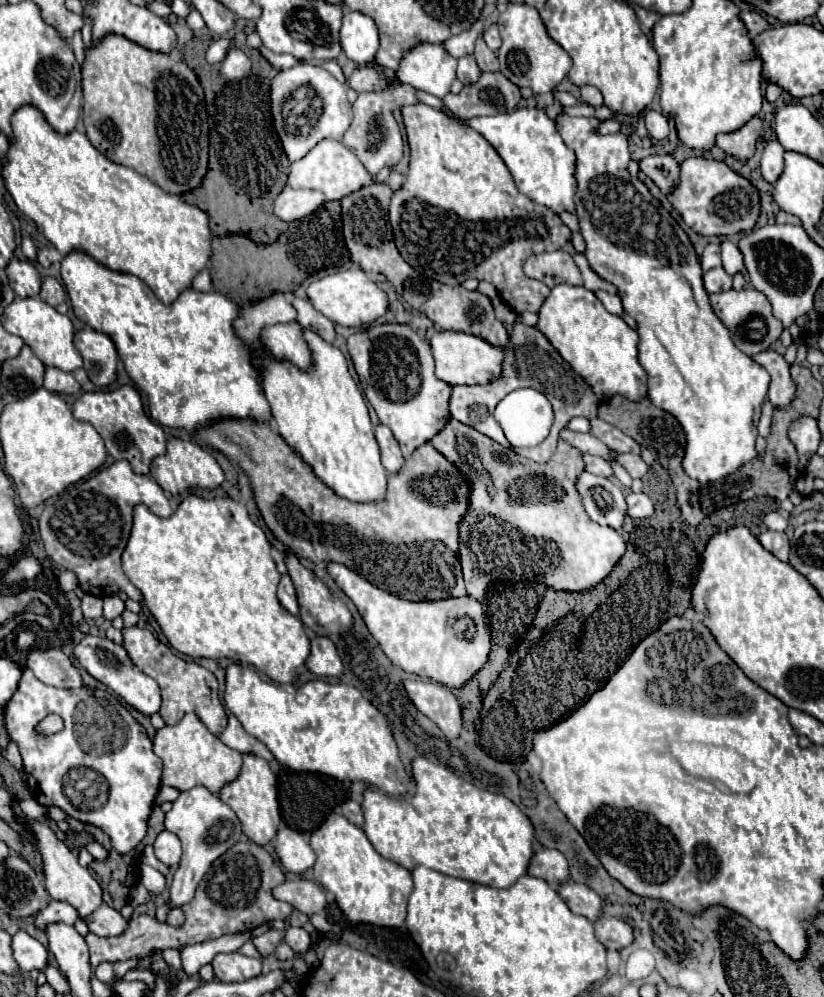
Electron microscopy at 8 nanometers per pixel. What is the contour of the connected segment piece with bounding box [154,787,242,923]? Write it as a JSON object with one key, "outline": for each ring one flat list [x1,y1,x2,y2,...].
{"outline":[[192,787,188,791,180,791,180,797,172,803,172,809,166,813,164,827,166,831,172,831,174,835,178,835,178,839,182,841,182,859,180,859,178,871,174,873,168,903,156,909,154,917,158,923,166,923,166,915,172,907,182,907,194,897,198,883,202,881,206,871,212,867,212,863,222,853,226,853,232,845,236,845,242,835,242,827,236,813,226,803,222,803,218,795,210,793,206,787]]}

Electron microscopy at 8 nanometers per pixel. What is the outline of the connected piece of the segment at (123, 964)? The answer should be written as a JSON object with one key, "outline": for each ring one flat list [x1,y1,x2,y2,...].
{"outline":[[128,959,128,961,118,961,116,965,114,965,114,977,116,977,116,981,120,981,130,969,136,969,136,959]]}

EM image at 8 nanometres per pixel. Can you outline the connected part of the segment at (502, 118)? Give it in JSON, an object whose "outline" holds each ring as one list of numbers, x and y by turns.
{"outline":[[418,91,420,101,448,113,452,119,460,121,466,127,472,127,478,131,502,157,508,171,512,173,516,187,534,203,548,207,554,213,574,213,574,193,576,193,576,157,574,151,566,147,562,137,558,135,554,121,548,119,548,115,542,109,524,109,518,107,512,113,500,113,492,117,472,117,472,119,460,119,458,115,450,113,444,103,438,97,432,97,424,91]]}

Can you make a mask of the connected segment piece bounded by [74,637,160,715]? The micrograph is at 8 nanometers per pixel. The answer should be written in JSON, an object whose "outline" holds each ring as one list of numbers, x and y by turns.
{"outline":[[84,637,80,643,74,645,74,657,76,661,100,683,104,683,106,687,110,687,116,695,120,695,128,705,132,705,136,711,144,713,144,715,152,715,158,713,160,709,160,687,158,683,144,675,126,655,122,645,112,643,106,637]]}

